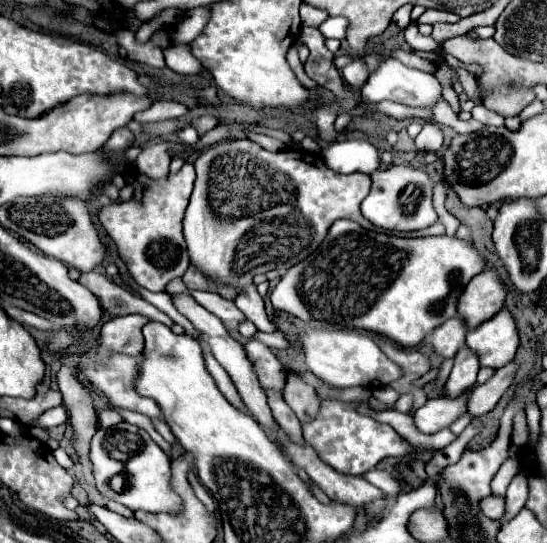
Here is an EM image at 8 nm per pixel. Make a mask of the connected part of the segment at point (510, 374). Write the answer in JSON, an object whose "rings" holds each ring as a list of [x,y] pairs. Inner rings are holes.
{"rings":[[[509,361],[505,367],[495,369],[495,375],[487,383],[475,385],[471,389],[469,403],[467,403],[469,405],[469,415],[479,417],[479,415],[489,413],[497,405],[501,395],[507,391],[507,387],[513,383],[515,373],[517,373],[517,363]]]}

